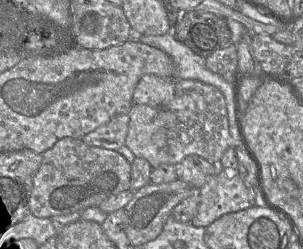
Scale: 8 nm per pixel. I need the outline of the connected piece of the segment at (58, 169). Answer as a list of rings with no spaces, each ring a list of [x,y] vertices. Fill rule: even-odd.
[[[71,137],[58,140],[42,155],[42,162],[33,176],[29,198],[29,214],[51,219],[99,205],[110,196],[130,189],[131,164],[114,150],[89,146]]]

